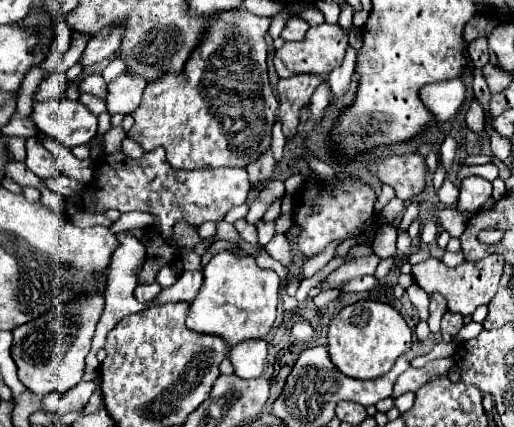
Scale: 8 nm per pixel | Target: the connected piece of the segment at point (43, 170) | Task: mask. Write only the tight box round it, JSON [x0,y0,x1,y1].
[25,137,59,181]

